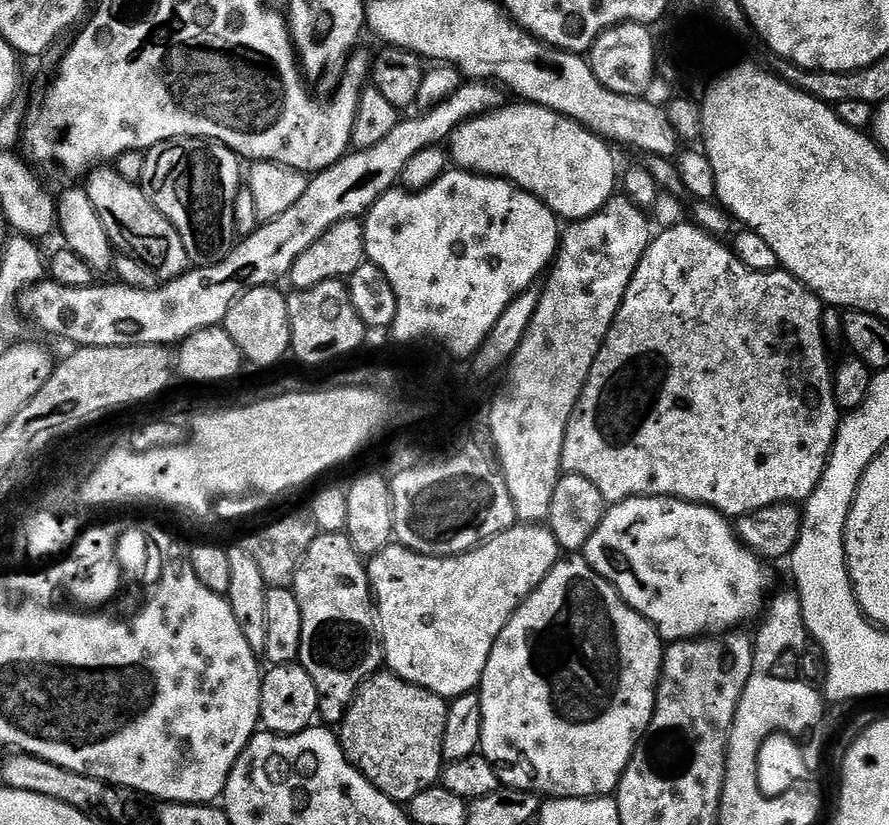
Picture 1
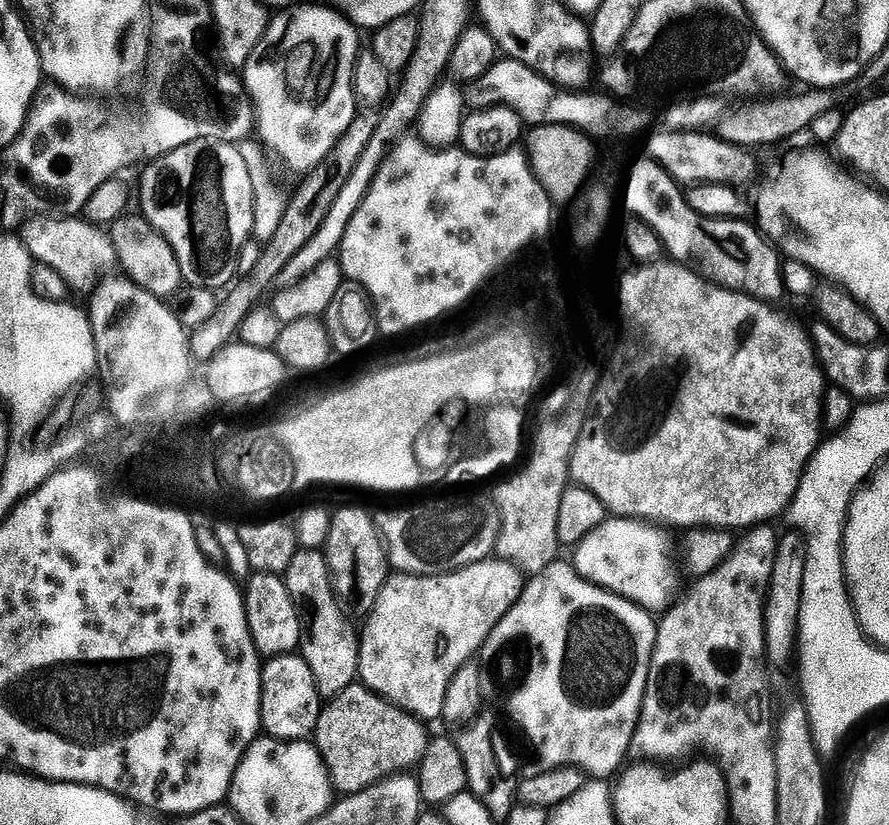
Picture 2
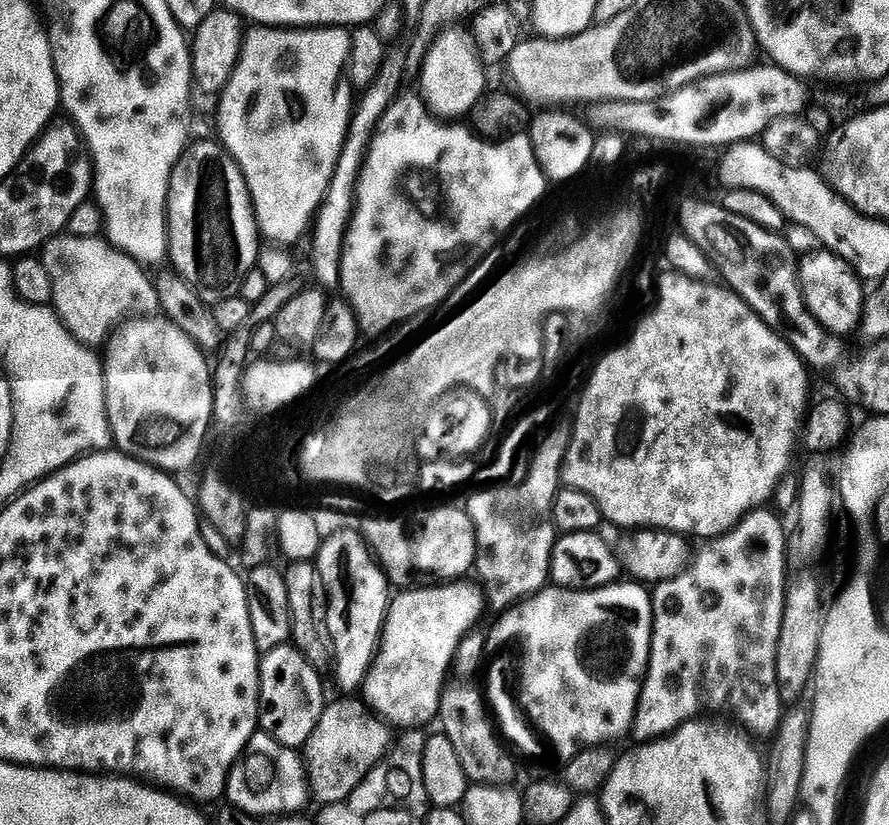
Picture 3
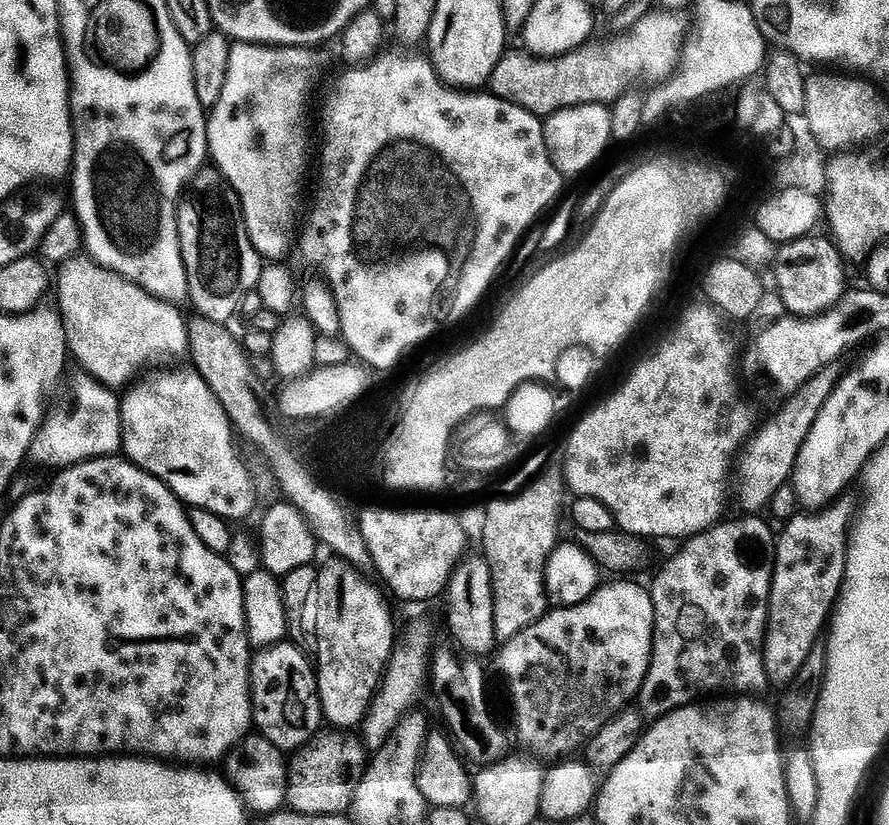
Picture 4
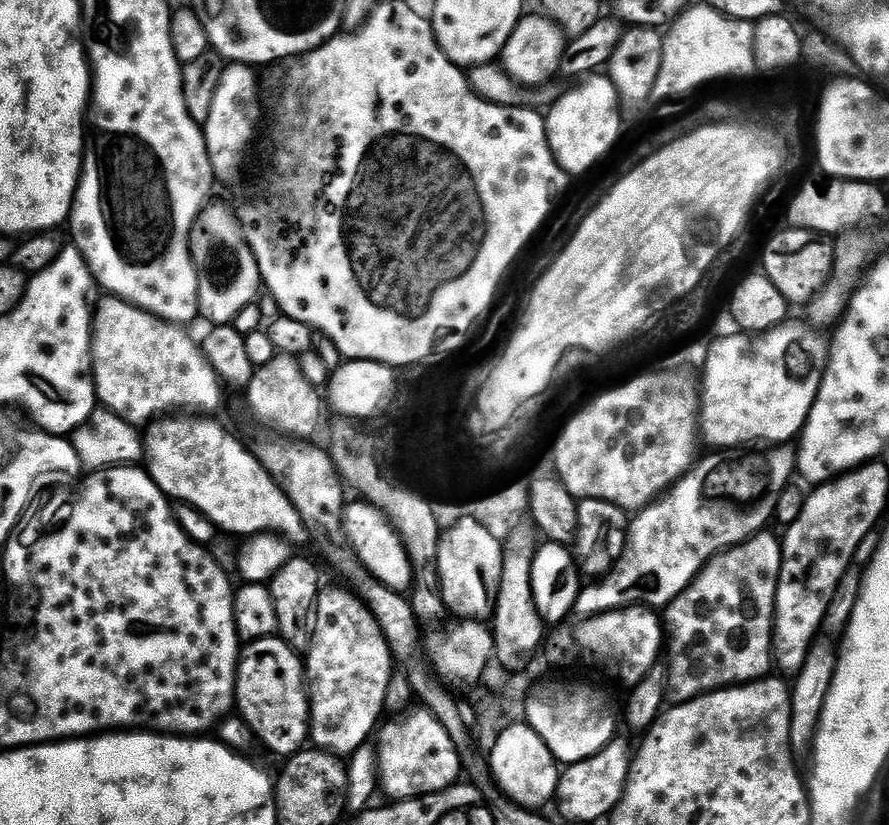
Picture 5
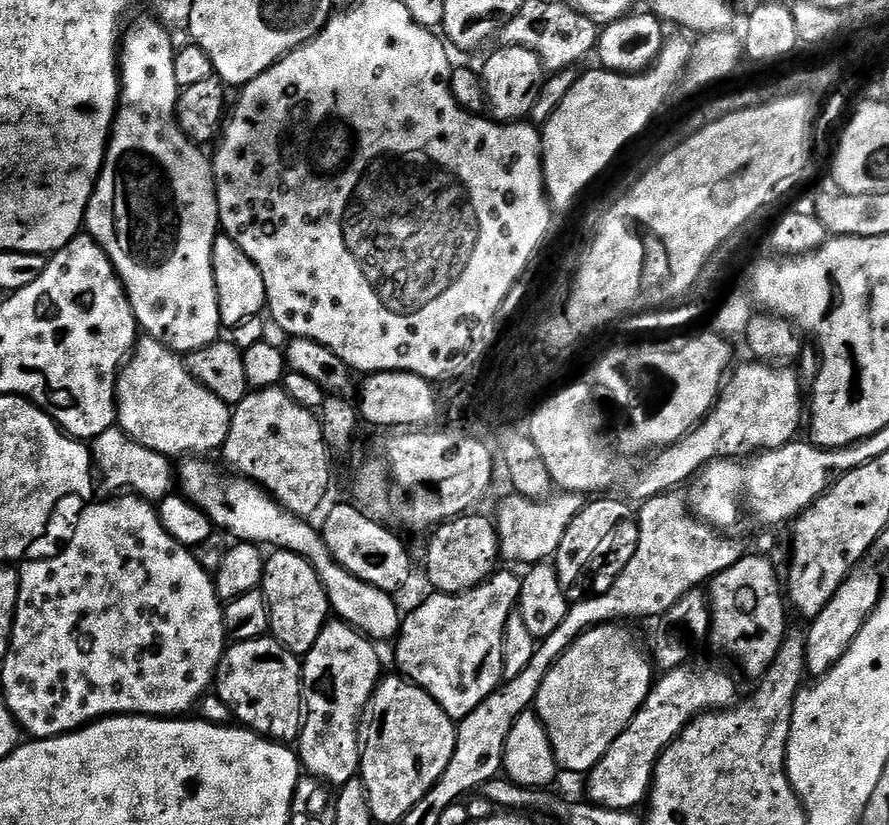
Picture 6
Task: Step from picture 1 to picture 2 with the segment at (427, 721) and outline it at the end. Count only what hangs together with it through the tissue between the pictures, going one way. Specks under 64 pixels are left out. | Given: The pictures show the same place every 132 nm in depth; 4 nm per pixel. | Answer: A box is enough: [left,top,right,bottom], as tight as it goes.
[314,682,430,794]

